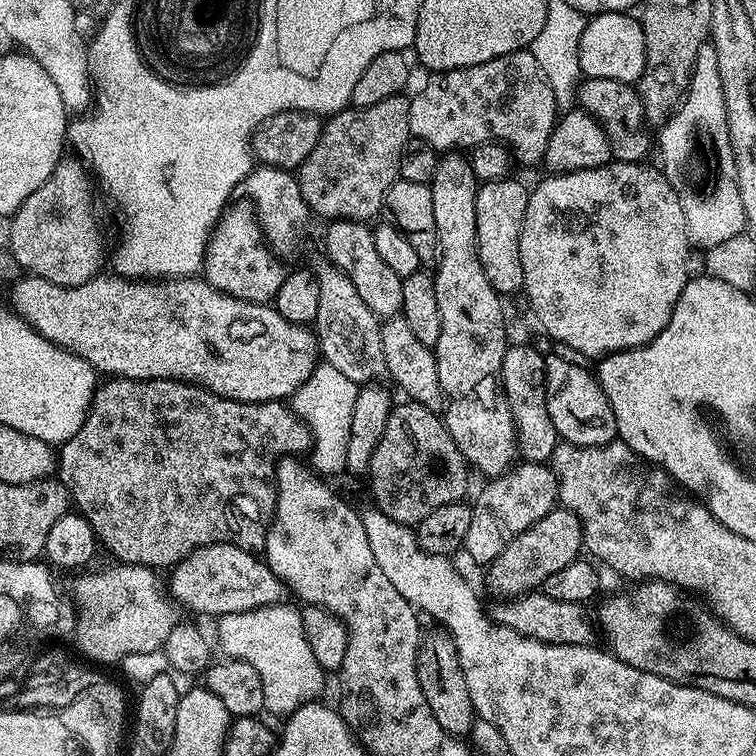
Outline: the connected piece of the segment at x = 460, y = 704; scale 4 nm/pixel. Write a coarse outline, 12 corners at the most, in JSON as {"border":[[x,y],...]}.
{"border":[[432,626],[416,651],[418,686],[449,736],[474,723],[454,638]]}

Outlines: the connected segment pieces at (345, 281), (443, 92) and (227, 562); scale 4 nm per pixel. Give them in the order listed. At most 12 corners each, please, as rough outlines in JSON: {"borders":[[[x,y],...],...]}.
{"borders":[[[319,275],[321,357],[357,384],[385,373],[382,324],[347,275]],[[531,50],[437,72],[409,130],[543,161],[558,113]],[[207,544],[171,569],[171,599],[219,618],[285,599],[259,555]]]}

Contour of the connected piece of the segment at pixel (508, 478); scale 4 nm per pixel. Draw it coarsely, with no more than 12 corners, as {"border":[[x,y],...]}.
{"border":[[544,462],[491,477],[463,546],[481,566],[558,504]]}

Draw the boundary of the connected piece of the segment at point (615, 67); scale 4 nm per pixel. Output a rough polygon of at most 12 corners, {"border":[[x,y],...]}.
{"border":[[628,12],[593,15],[578,42],[587,79],[635,85],[644,27]]}

